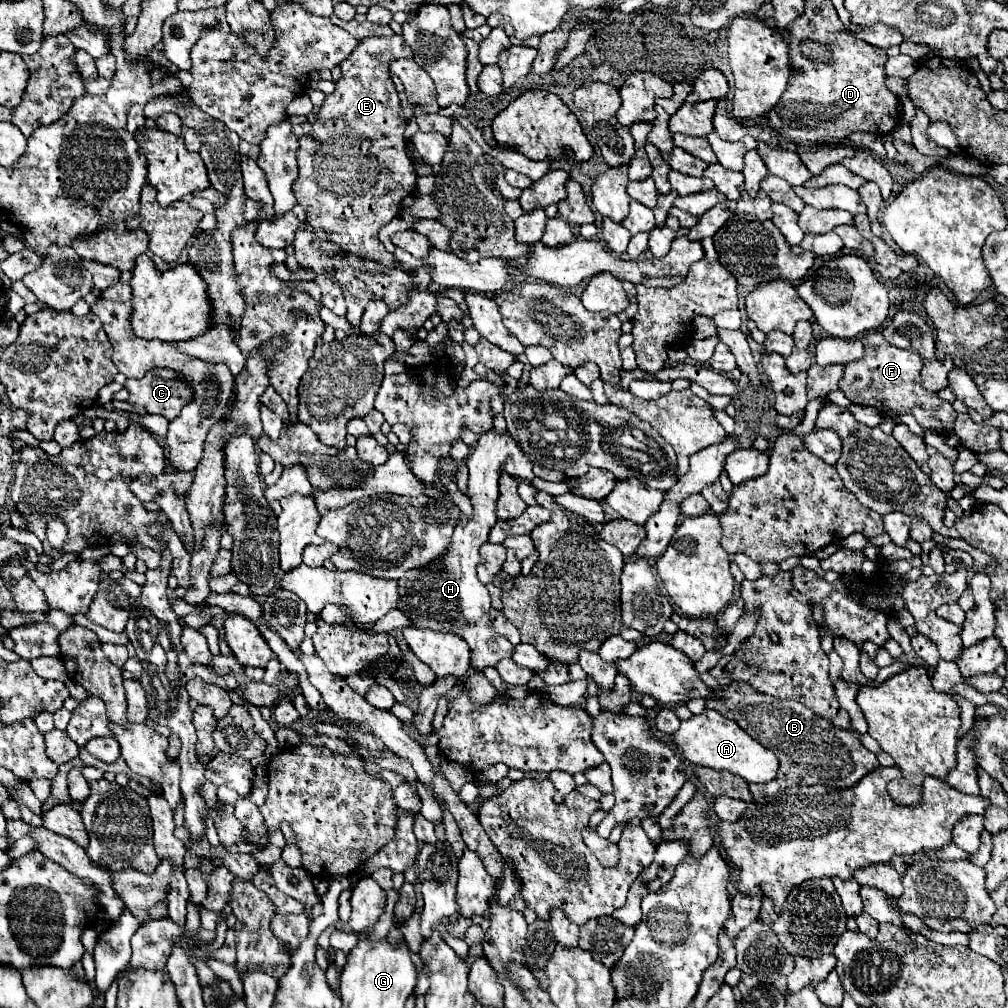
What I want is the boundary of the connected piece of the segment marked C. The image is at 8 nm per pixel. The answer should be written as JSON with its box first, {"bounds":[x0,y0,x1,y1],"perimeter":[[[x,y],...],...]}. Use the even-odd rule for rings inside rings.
{"bounds":[124,368,192,420],"perimeter":[[[154,368],[150,372],[146,372],[146,376],[140,380],[128,380],[124,384],[124,388],[130,392],[130,398],[128,398],[130,404],[140,404],[146,412],[160,414],[168,420],[178,418],[180,410],[188,402],[192,402],[192,386],[188,386],[188,382],[184,378],[180,378],[180,374],[176,374],[168,368]]]}

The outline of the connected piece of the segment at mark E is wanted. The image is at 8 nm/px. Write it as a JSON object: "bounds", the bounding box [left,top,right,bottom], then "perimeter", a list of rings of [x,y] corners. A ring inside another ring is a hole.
{"bounds":[294,34,418,268],"perimeter":[[[400,34],[360,40],[360,46],[356,46],[356,50],[352,50],[352,54],[340,64],[342,78],[336,82],[334,94],[328,94],[324,104],[320,106],[312,130],[298,140],[300,174],[294,182],[294,194],[298,204],[306,210],[306,222],[314,228],[326,230],[328,238],[336,242],[342,250],[360,258],[374,260],[388,268],[396,268],[396,258],[380,244],[378,230],[402,212],[402,200],[406,196],[416,194],[418,174],[414,170],[414,162],[408,156],[404,142],[404,130],[408,126],[408,120],[404,118],[398,92],[386,70],[390,60],[410,56],[412,50]]]}

